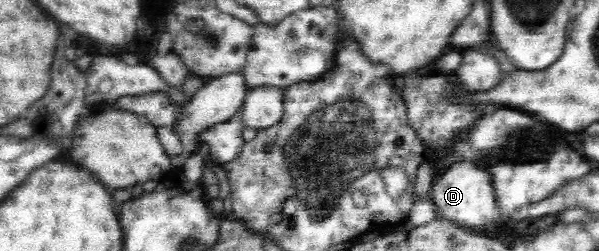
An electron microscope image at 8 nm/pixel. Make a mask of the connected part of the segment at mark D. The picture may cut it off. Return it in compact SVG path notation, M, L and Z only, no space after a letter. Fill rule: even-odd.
M472 162L453 164L449 170L435 179L429 191L437 219L446 220L457 227L481 229L500 220L495 206L495 195L487 173L477 170Z

